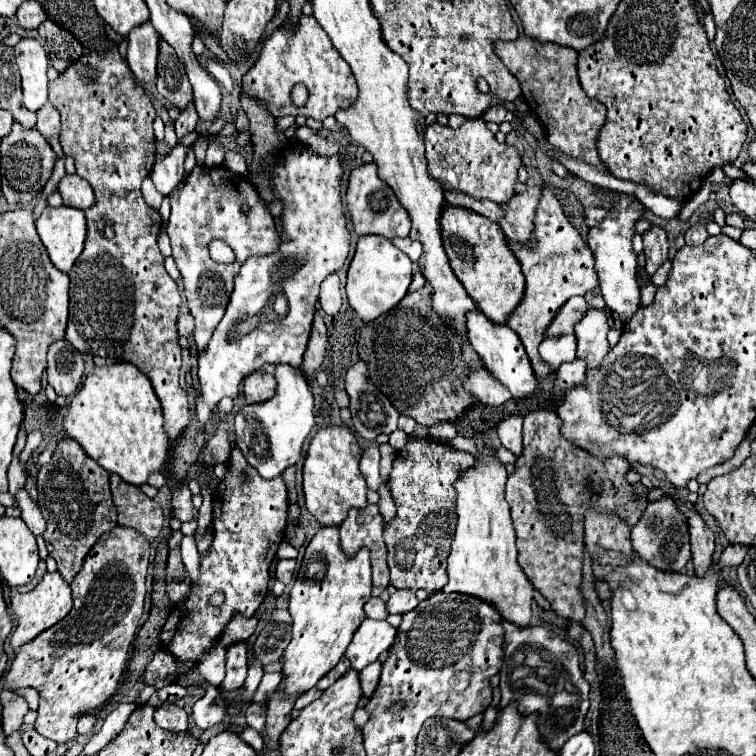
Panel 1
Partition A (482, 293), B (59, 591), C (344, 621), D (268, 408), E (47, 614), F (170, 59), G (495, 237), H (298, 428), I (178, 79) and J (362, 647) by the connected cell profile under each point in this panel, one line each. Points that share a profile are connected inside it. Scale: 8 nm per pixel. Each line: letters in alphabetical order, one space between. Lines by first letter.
A G
B E
C
D H
F I
J

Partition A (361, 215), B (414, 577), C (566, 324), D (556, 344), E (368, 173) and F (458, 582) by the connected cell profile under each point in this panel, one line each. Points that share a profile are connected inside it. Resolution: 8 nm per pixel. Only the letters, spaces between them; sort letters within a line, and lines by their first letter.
A E
B
C
D
F

